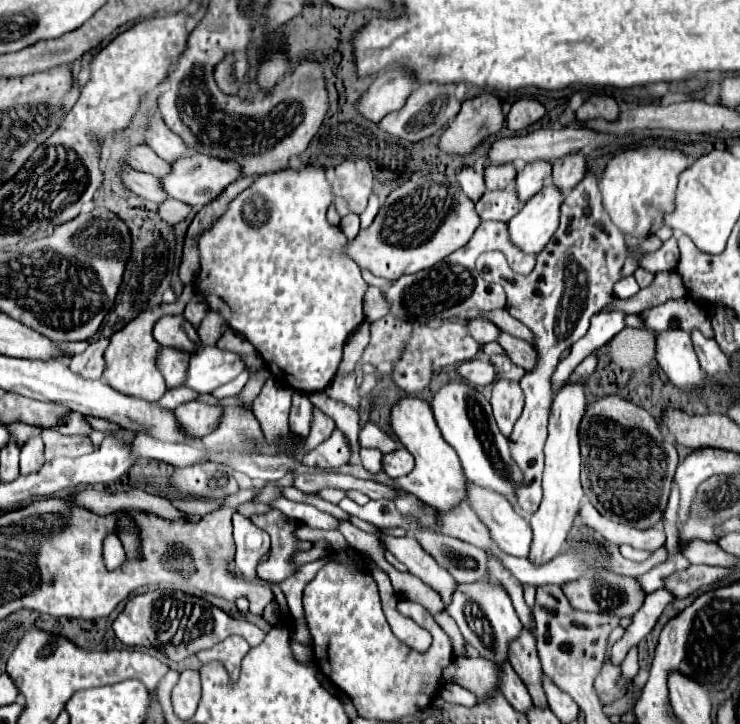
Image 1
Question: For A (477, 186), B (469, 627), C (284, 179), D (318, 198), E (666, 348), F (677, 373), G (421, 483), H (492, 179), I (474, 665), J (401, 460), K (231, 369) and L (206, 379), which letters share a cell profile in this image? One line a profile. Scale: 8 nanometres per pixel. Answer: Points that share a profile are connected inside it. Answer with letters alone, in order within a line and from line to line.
A
B
C D
E F
G
H
I
J
K L

